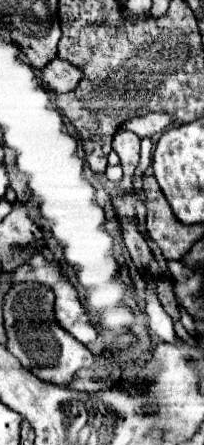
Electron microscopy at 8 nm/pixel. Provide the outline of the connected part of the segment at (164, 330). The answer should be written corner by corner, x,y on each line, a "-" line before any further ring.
150,275
144,277
146,279
146,285
148,285
148,299
146,299
146,313
150,317
148,325
150,325
150,331
156,333
162,341
166,343
174,343
178,337
176,337
176,331
174,331
174,323
172,319
166,315
166,311
162,309
162,305
158,303
156,295
154,295
154,289
152,289
152,279

